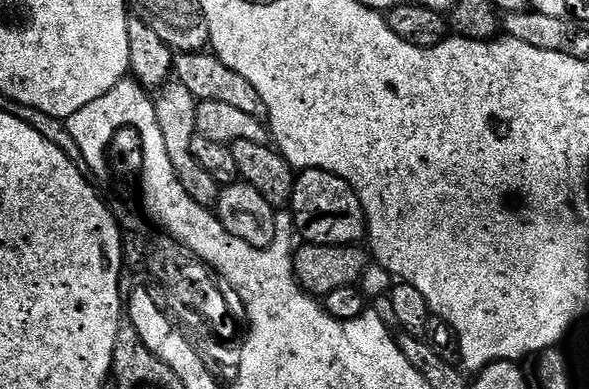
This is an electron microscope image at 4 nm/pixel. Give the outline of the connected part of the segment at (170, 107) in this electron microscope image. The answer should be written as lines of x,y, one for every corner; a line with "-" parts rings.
177,81
167,83
153,96
153,100
156,121
160,121
160,133
164,133
164,145
168,149
168,158
172,160
172,169
176,169
176,177
180,185
184,185
192,201
196,201
201,207
213,208
218,202
220,185
216,177
212,177
212,173
208,173
208,169
204,169
204,165
200,165
200,161
196,161
192,153
192,137
198,134
196,109
199,100
195,99
192,93
188,93
188,89
184,89
184,85

